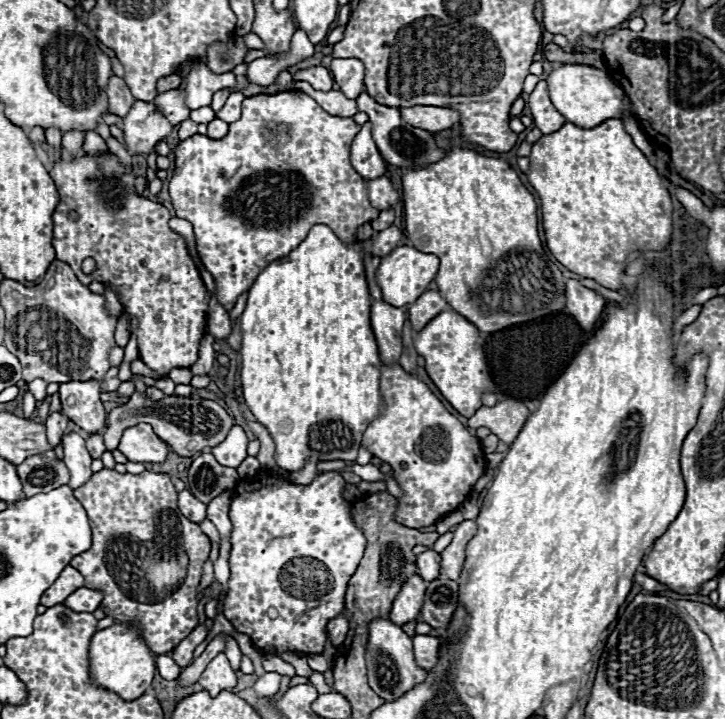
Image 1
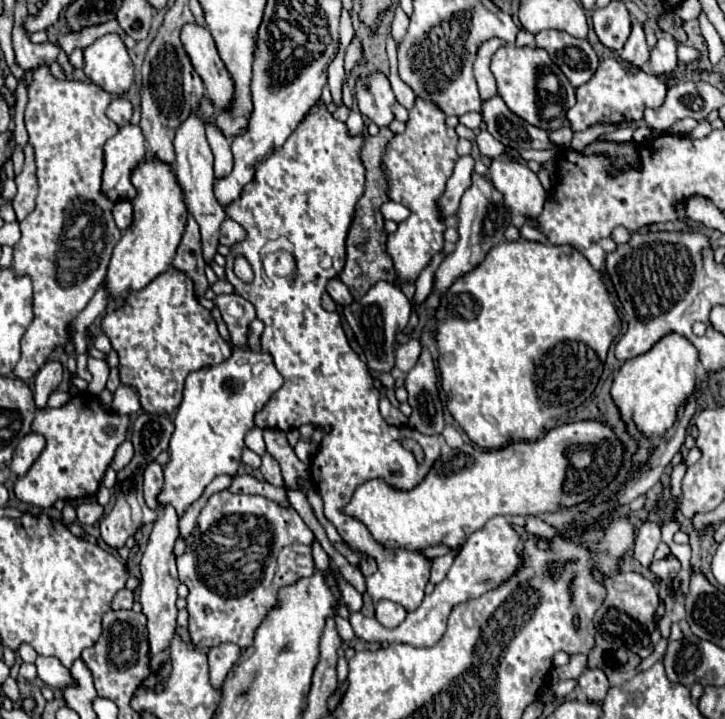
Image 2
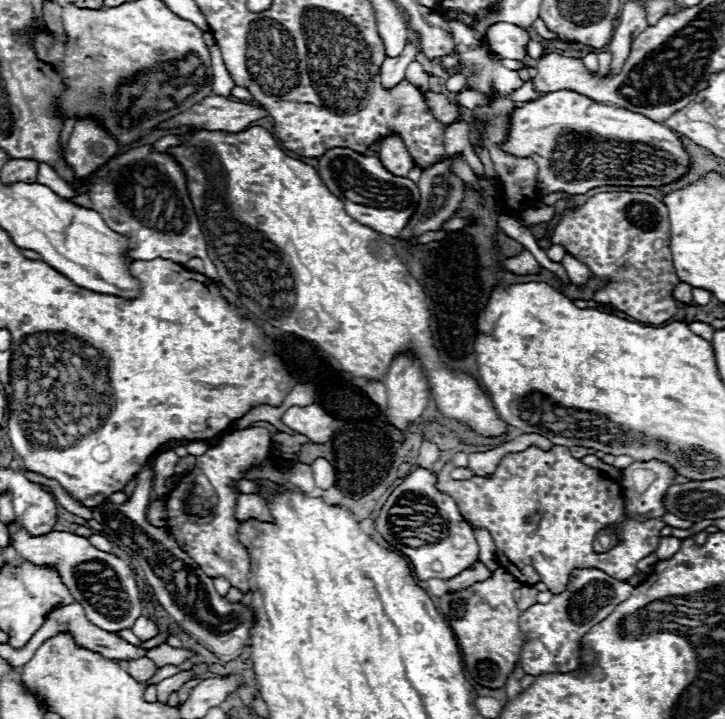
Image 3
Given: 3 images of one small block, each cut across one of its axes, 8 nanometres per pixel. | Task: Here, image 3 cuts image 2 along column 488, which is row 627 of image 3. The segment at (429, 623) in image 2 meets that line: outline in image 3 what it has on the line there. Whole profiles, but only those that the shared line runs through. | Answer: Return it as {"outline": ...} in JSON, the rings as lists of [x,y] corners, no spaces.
{"outline":[[[576,568],[568,578],[568,586],[564,592],[554,594],[548,604],[534,604],[520,616],[520,630],[524,634],[524,646],[520,654],[520,664],[526,674],[540,676],[552,672],[572,672],[580,666],[580,638],[598,622],[602,622],[620,602],[624,602],[632,594],[632,586],[628,582],[620,582],[602,570],[596,568]]]}

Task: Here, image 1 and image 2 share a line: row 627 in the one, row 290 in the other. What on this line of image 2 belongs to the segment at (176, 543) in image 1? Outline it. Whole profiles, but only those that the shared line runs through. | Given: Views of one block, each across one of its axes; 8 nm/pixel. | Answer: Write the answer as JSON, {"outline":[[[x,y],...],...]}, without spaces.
{"outline":[[[174,266],[156,276],[146,288],[130,292],[124,298],[124,306],[102,318],[102,332],[120,356],[120,382],[136,388],[140,406],[148,414],[176,410],[188,372],[222,364],[222,360],[232,356],[232,348],[218,334],[210,310],[198,302],[194,282]]]}

